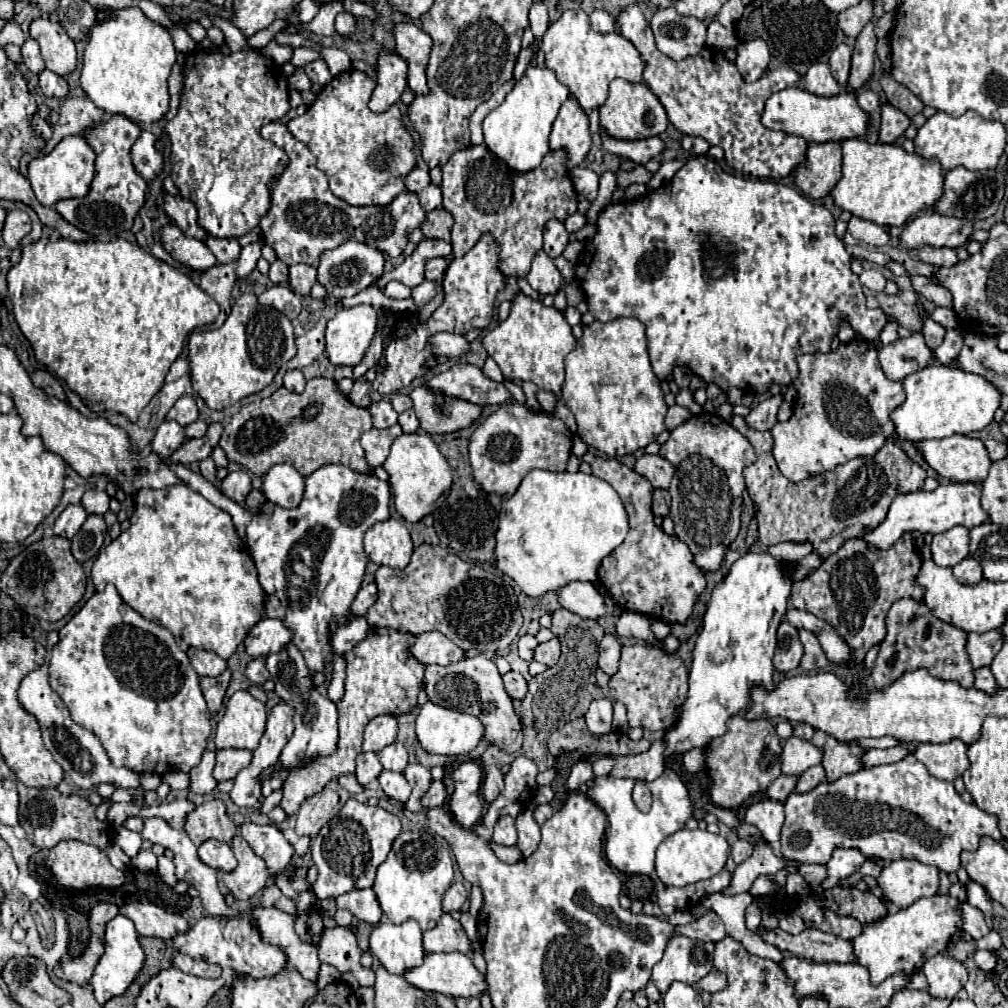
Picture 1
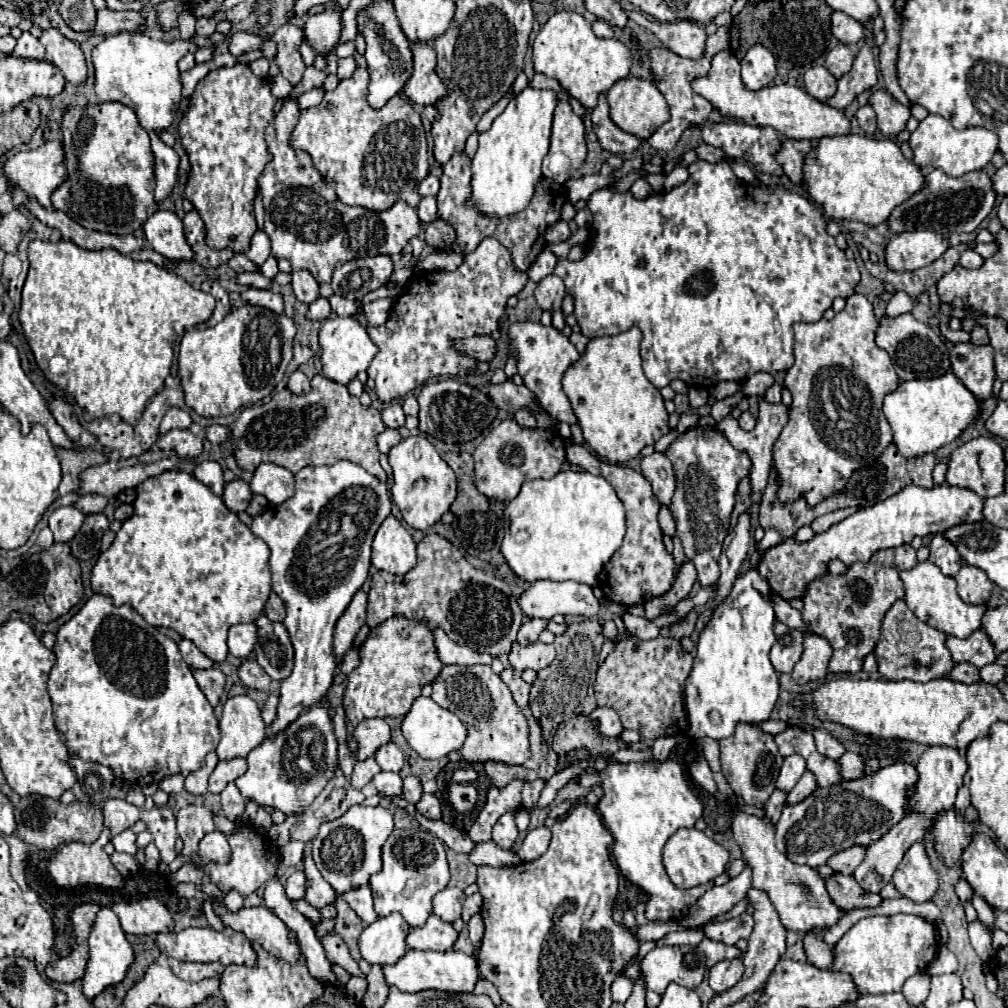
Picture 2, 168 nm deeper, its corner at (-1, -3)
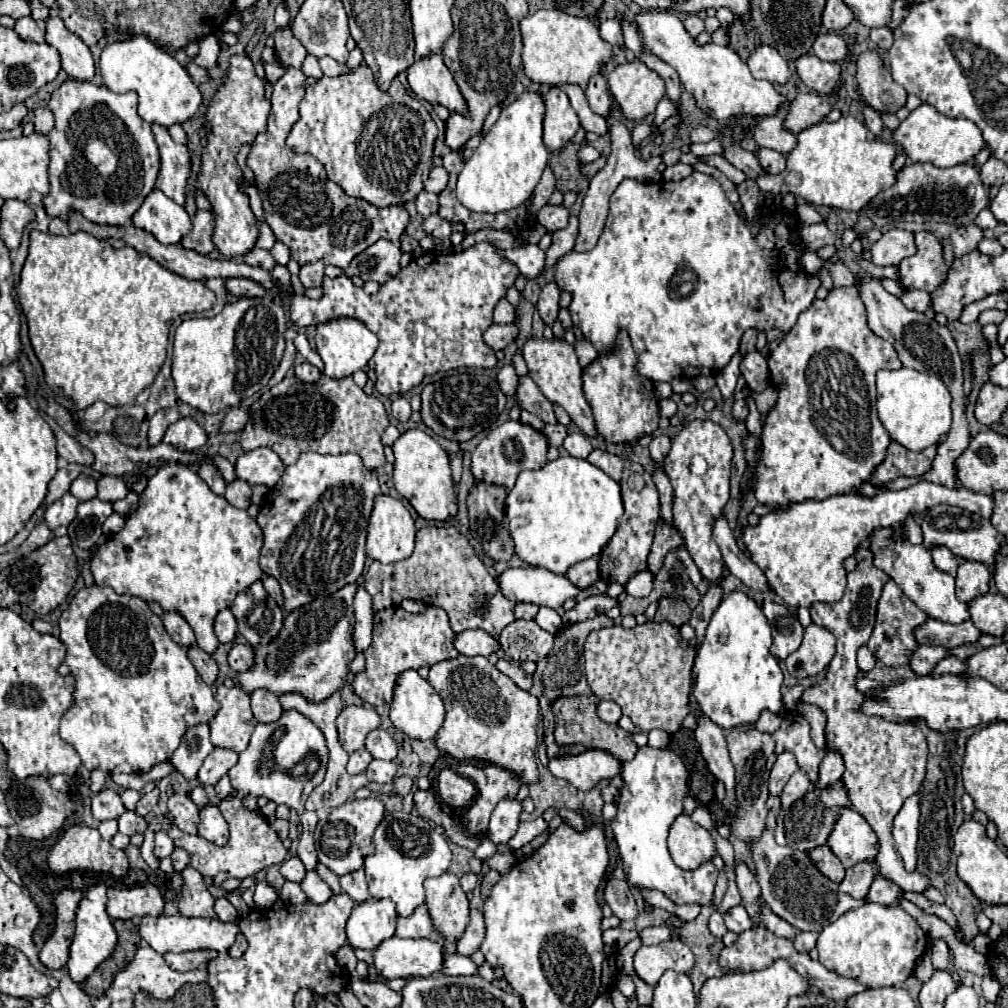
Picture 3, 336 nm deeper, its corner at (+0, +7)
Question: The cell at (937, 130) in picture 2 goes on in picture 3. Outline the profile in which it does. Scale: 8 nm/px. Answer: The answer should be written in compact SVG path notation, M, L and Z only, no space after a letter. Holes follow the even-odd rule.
M921 104L917 110L909 114L909 118L901 122L901 126L893 132L893 142L901 144L913 162L931 162L939 168L969 162L977 156L981 148L985 148L981 130L971 120L943 116L929 104Z

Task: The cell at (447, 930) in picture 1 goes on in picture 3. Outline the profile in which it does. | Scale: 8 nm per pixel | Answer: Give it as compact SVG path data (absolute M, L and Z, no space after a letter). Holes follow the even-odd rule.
M421 904L411 916L399 918L395 936L399 936L399 938L433 938L435 926L433 926L427 906Z

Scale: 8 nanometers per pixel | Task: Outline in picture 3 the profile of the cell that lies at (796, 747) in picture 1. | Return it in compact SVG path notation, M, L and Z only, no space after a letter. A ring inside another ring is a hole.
M783 752L777 756L777 762L771 770L771 776L769 776L769 792L779 796L787 784L787 780L791 778L793 772L797 772L799 766L795 762L795 754L791 752Z

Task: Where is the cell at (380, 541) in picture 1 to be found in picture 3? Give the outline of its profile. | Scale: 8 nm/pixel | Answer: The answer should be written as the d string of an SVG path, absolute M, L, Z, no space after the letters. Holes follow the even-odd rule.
M379 496L373 506L373 514L369 520L367 530L367 556L373 560L379 560L381 564L391 564L397 560L405 560L415 550L415 524L401 500L395 500L391 496Z

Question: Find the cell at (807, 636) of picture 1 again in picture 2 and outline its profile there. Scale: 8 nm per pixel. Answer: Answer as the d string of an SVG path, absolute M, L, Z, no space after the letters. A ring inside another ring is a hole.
M806 634L804 652L792 670L792 678L796 684L806 684L814 680L824 680L828 674L828 662L832 658L832 646L826 638L816 634Z

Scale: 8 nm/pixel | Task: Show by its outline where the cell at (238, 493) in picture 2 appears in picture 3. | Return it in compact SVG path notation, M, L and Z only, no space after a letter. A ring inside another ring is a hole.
M233 480L227 484L227 492L225 492L225 498L229 504L237 506L237 508L249 508L251 504L251 486L243 480Z

